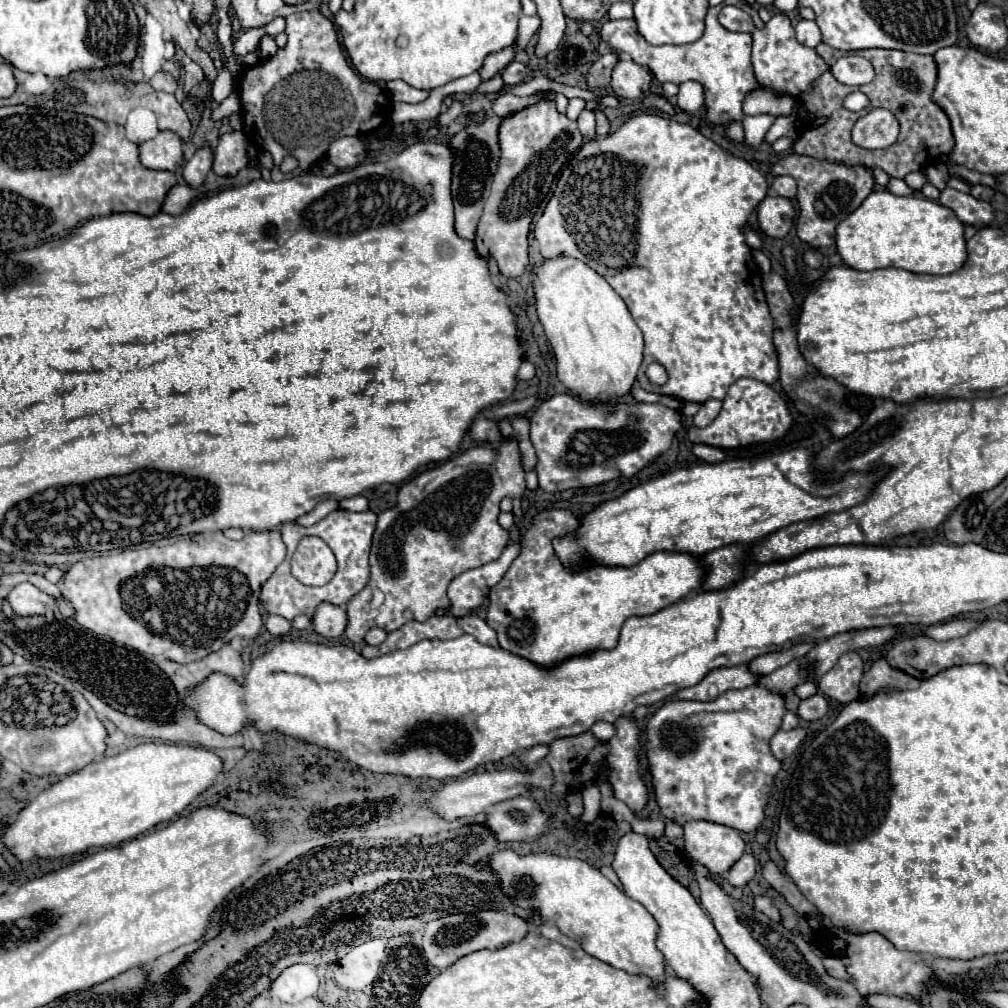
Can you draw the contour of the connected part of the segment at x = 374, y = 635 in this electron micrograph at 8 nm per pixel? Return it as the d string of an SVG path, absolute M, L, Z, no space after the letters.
M372 628L372 630L366 634L364 642L366 642L366 644L372 644L372 646L378 646L378 644L384 642L386 636L388 636L386 630L382 630L382 628Z

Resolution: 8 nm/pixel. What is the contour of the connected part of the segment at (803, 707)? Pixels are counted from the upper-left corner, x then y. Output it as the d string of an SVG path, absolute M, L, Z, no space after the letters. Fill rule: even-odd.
M820 692L814 694L814 696L810 696L810 698L806 698L806 700L802 700L800 706L798 706L798 716L802 720L818 720L826 712L828 712L828 700Z

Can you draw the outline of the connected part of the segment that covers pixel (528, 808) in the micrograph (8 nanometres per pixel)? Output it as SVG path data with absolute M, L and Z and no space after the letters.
M510 798L508 802L498 802L494 810L486 818L486 826L496 834L500 842L510 842L510 840L532 840L546 830L546 814L540 810L540 806L530 800L530 798Z

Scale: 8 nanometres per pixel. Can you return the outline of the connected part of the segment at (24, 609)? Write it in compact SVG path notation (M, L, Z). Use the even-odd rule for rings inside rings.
M22 582L14 586L8 594L8 602L18 616L36 616L46 614L48 610L56 610L56 602L52 596L44 594L30 582Z

